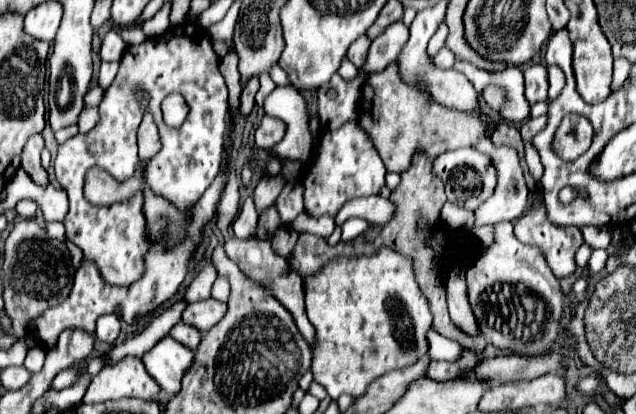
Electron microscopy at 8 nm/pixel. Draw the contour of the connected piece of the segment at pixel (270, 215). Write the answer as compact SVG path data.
M273 205L273 207L269 207L267 211L261 213L259 227L257 227L257 237L259 239L269 239L273 235L273 231L277 229L277 225L281 225L281 219L279 219L279 213Z

